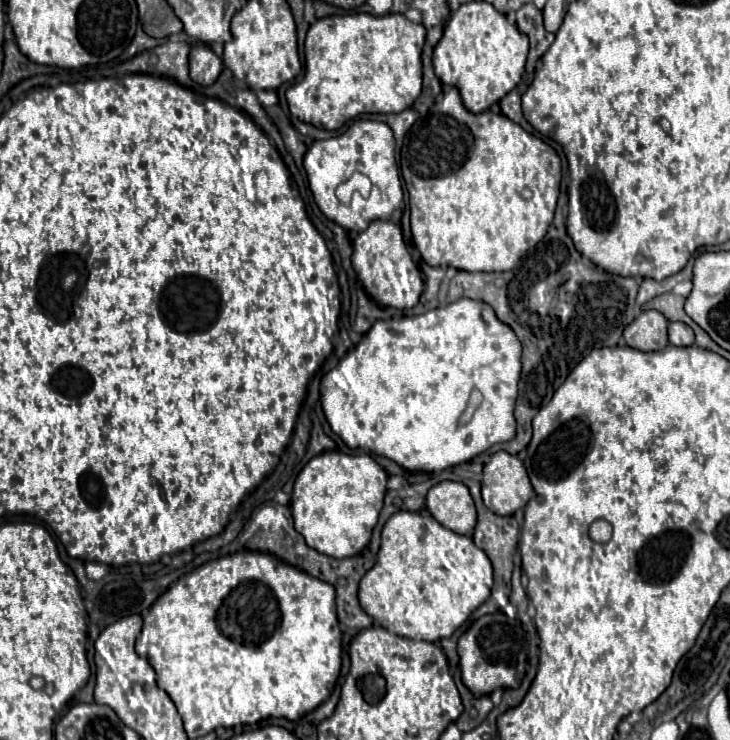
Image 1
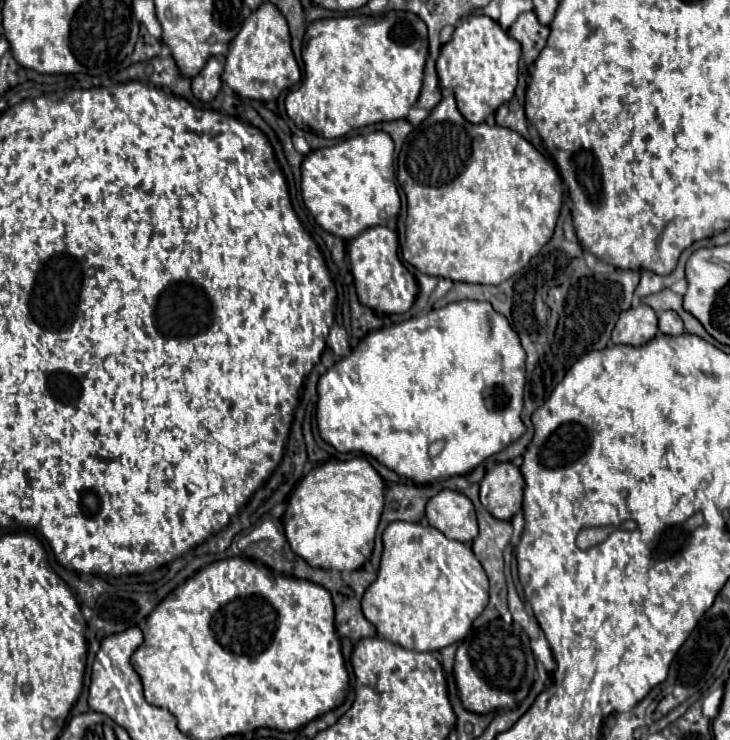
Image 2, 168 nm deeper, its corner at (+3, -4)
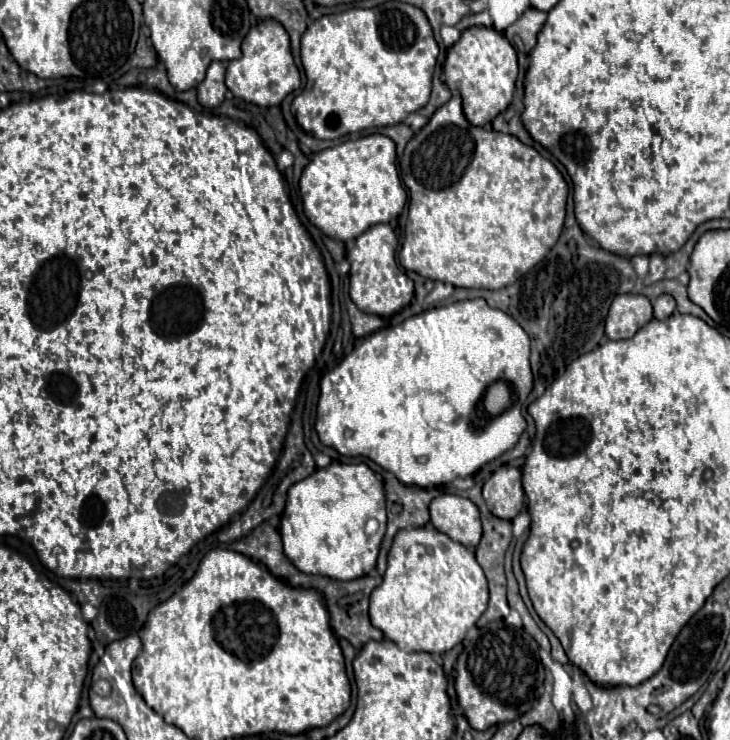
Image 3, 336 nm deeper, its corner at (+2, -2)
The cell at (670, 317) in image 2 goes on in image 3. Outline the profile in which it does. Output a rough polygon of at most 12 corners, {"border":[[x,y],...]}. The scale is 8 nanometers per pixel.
{"border":[[669,294],[653,302],[657,320],[669,318],[675,312],[675,300]]}

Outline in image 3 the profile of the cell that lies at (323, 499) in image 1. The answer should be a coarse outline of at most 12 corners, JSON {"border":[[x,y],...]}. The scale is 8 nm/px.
{"border":[[367,464],[287,492],[283,552],[305,574],[375,568],[387,510]]}

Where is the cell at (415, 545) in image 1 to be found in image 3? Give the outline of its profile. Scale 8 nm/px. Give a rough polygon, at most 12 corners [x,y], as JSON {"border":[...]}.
{"border":[[397,532],[371,624],[445,654],[489,602],[475,552]]}

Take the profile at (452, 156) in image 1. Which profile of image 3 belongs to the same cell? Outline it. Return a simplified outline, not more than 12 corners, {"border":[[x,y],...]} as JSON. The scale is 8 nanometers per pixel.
{"border":[[453,92],[409,140],[399,262],[499,290],[557,242],[567,182]]}

